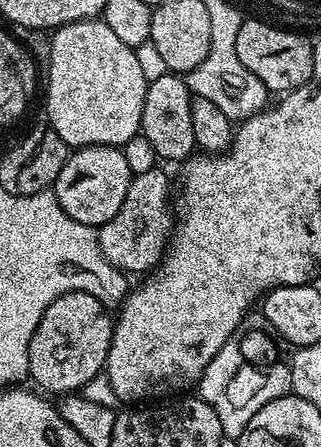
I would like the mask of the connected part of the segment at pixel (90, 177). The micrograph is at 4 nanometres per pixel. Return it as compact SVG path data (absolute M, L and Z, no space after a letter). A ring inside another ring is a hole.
M80 147L69 152L66 164L56 177L52 190L58 198L60 209L68 213L70 222L84 225L87 229L103 227L124 203L124 193L128 193L128 185L132 176L128 169L128 161L124 161L124 153L117 147Z

